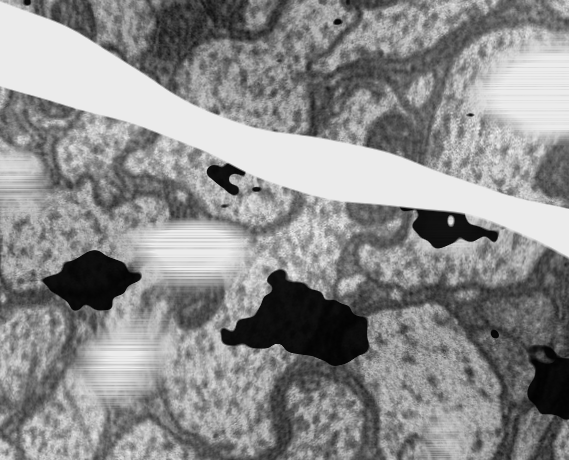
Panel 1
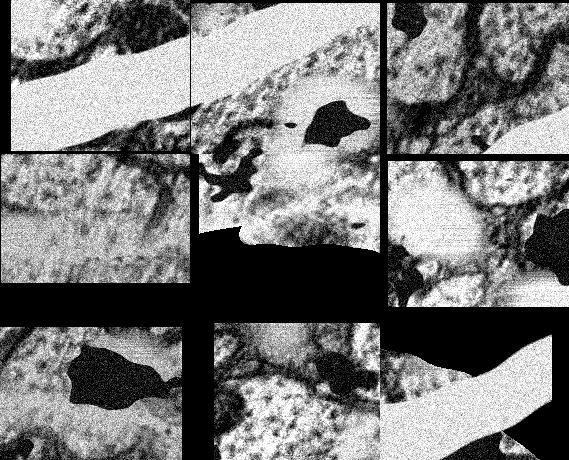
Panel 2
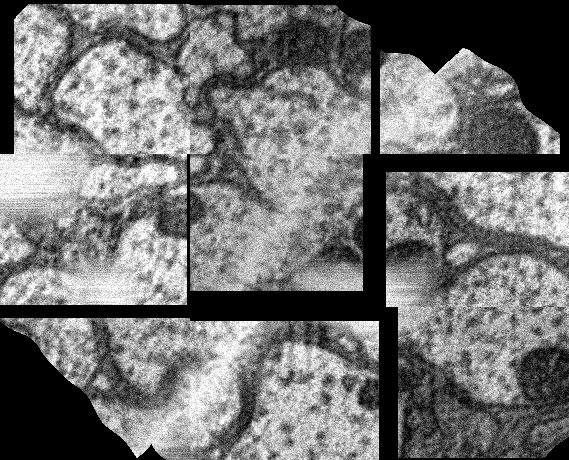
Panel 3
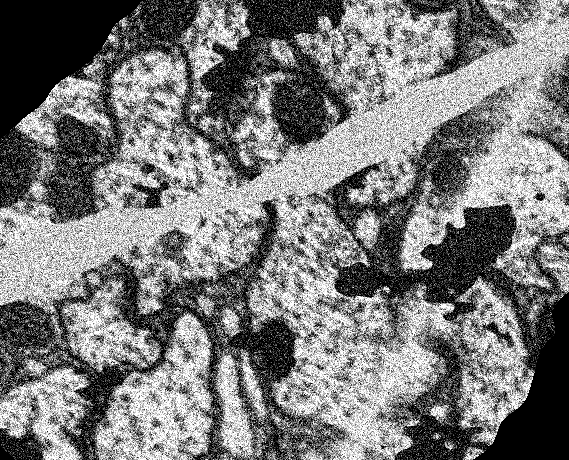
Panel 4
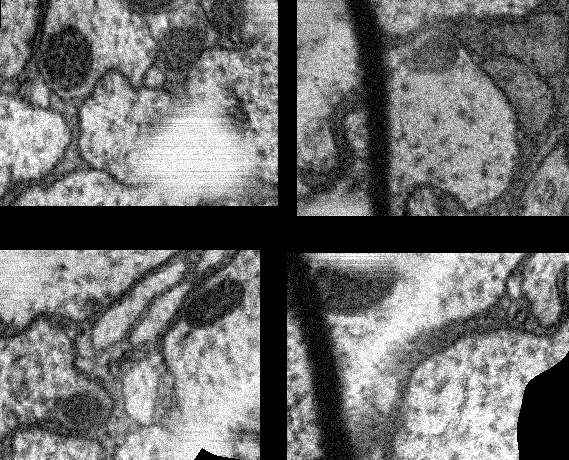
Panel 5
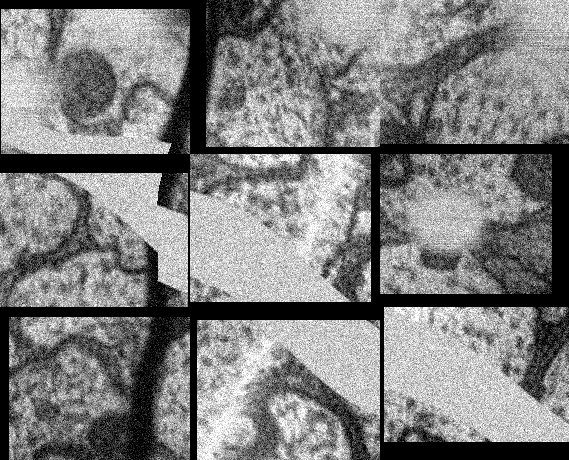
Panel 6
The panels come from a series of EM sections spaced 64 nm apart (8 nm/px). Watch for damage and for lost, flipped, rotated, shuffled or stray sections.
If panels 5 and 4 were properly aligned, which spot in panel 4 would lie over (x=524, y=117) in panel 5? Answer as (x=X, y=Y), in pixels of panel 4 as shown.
(x=558, y=136)

